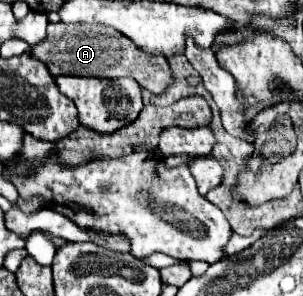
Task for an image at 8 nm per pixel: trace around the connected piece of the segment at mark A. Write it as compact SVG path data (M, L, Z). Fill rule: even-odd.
M48 24L44 44L30 48L30 56L40 60L48 72L56 76L94 76L94 78L120 78L132 76L142 88L162 92L172 82L172 72L162 54L148 54L140 50L124 34L108 26L80 26L80 24Z

